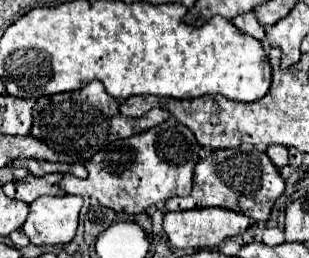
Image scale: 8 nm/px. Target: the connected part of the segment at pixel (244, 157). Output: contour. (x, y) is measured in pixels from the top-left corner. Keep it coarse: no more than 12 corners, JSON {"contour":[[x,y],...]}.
{"contour":[[214,150],[186,198],[166,210],[220,206],[266,222],[284,192],[258,150]]}

